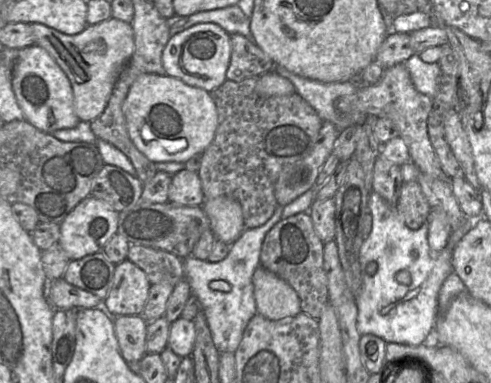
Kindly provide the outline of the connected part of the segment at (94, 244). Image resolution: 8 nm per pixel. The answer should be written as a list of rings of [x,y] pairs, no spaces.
[[[90,195],[82,200],[60,224],[58,244],[65,250],[71,260],[81,259],[102,251],[109,239],[117,233],[118,223],[119,212],[104,200]]]

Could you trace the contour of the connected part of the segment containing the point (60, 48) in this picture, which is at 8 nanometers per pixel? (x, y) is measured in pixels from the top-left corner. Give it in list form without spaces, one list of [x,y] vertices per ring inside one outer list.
[[[111,17],[98,24],[87,25],[86,28],[82,32],[80,32],[78,34],[74,34],[74,35],[68,35],[68,34],[62,33],[54,28],[48,27],[41,23],[31,23],[31,27],[32,27],[34,35],[35,35],[36,44],[41,46],[42,48],[44,48],[54,58],[54,60],[57,62],[57,64],[62,68],[62,70],[68,76],[68,78],[71,82],[71,85],[72,85],[72,90],[73,90],[74,110],[75,110],[75,113],[77,114],[77,116],[79,117],[79,119],[84,122],[91,122],[94,119],[96,119],[97,117],[99,117],[107,106],[107,103],[112,94],[113,88],[115,86],[115,83],[116,83],[122,69],[124,68],[124,66],[128,63],[128,61],[132,58],[132,56],[134,54],[134,51],[135,51],[134,32],[133,32],[131,23]]]

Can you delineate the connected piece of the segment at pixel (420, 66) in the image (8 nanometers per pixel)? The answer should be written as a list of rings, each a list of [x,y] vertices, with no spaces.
[[[413,54],[404,65],[409,71],[414,87],[421,93],[434,98],[438,92],[440,66],[437,62],[426,63],[418,54]]]

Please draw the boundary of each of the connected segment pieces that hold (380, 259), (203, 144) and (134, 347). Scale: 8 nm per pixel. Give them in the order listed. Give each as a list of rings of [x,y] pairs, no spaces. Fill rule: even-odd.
[[[371,192],[368,199],[368,209],[372,215],[372,229],[364,238],[360,248],[359,262],[362,274],[362,287],[356,296],[357,331],[359,334],[372,334],[382,338],[386,343],[421,345],[433,330],[439,316],[438,295],[446,278],[454,271],[452,252],[455,245],[471,229],[473,221],[465,217],[459,227],[454,229],[447,246],[440,252],[432,251],[428,244],[428,220],[417,230],[410,229],[404,221],[397,206],[390,206],[378,193]],[[370,262],[376,262],[378,269],[374,275],[366,272]]]
[[[141,74],[129,89],[123,113],[131,140],[155,163],[186,163],[194,155],[202,154],[213,141],[218,127],[217,107],[210,92],[167,74]]]
[[[142,315],[114,318],[114,329],[122,357],[127,363],[140,361],[146,354],[148,322]]]

